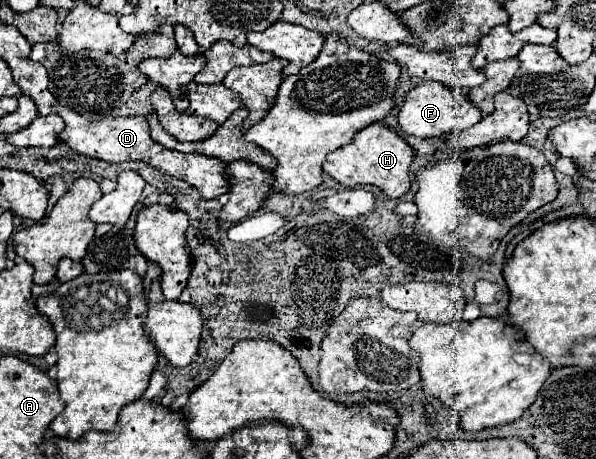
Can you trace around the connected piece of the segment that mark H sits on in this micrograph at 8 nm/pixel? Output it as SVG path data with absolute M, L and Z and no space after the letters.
M377 122L359 130L351 144L331 152L323 164L323 170L345 188L353 188L359 184L375 184L377 188L383 188L387 198L399 198L409 190L409 166L413 162L413 156L413 148L401 136Z

